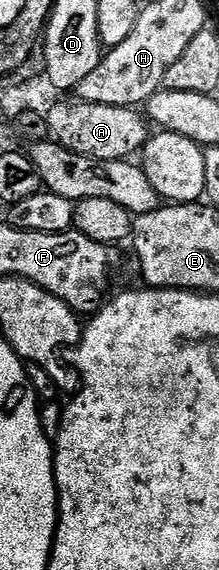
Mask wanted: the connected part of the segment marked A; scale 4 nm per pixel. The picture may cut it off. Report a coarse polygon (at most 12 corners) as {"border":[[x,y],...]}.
{"border":[[58,103],[49,138],[97,159],[129,160],[152,134],[141,110]]}

